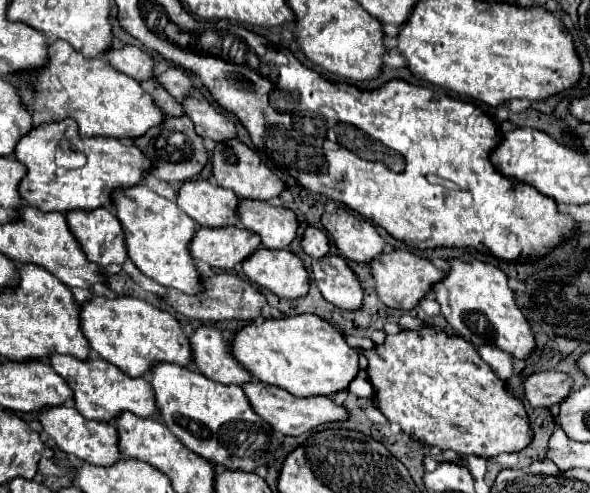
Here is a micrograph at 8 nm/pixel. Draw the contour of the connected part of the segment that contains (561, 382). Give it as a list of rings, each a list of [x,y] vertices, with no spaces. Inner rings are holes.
[[[548,370],[526,378],[524,394],[534,408],[550,408],[566,400],[568,394],[572,392],[572,386],[574,382],[568,374],[558,370]]]

